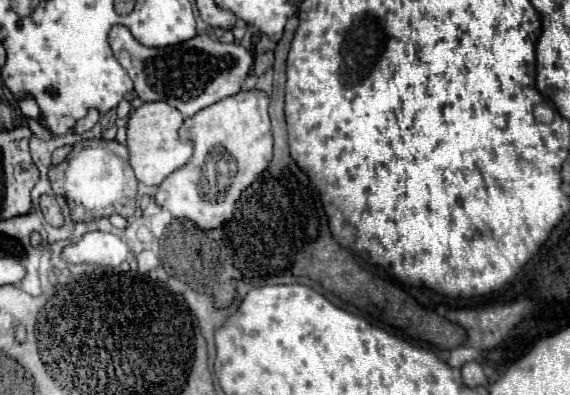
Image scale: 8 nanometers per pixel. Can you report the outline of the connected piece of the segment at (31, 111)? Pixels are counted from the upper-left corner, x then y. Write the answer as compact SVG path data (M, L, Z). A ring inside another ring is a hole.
M32 97L18 99L18 107L20 107L20 111L22 111L24 117L30 117L30 119L38 119L40 117L40 107L34 103Z

